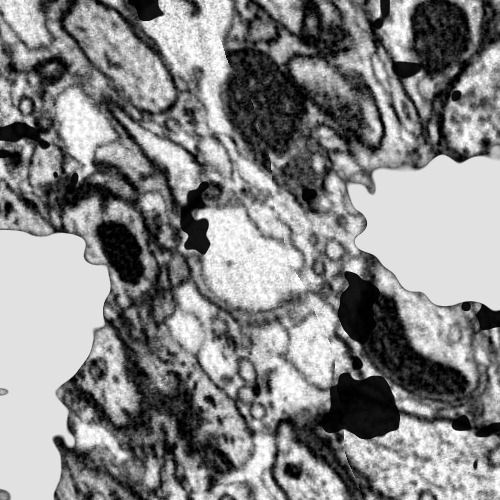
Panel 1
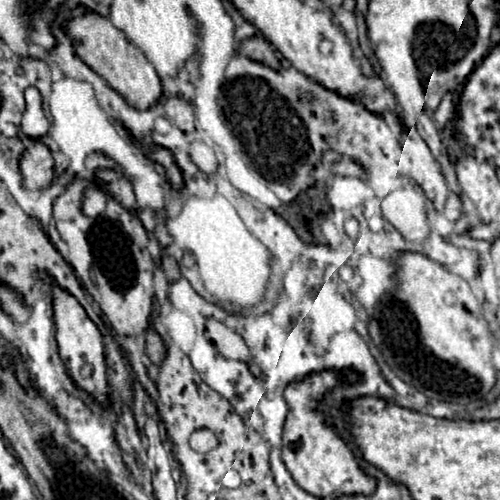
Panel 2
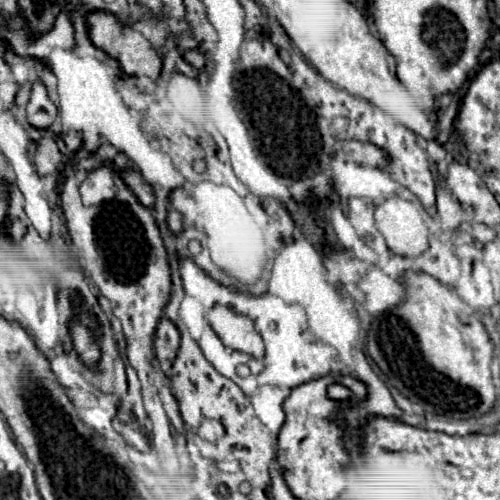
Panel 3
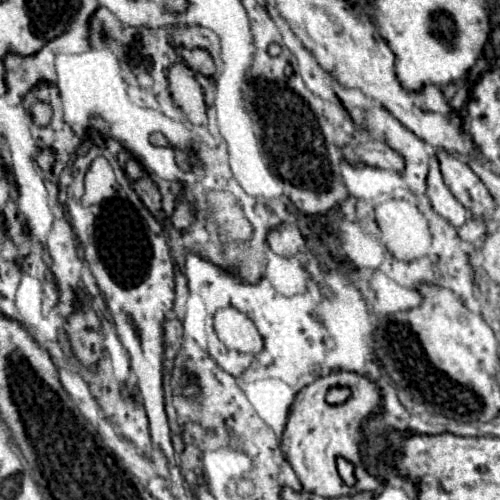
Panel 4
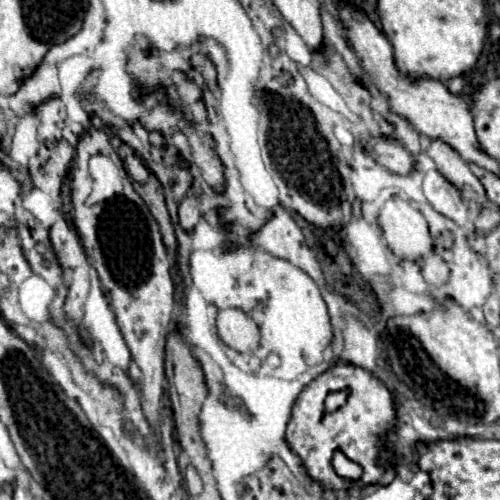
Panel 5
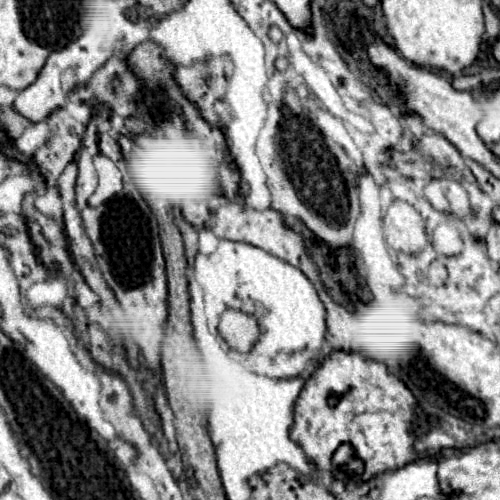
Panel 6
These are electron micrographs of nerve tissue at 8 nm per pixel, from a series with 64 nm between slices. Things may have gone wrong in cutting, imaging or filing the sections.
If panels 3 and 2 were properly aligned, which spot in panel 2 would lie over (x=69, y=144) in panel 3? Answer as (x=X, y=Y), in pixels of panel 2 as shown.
(x=63, y=156)

